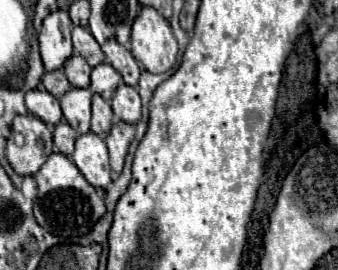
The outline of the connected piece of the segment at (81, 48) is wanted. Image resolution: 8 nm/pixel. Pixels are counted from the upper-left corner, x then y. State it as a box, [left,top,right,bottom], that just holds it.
[72,25,104,67]

